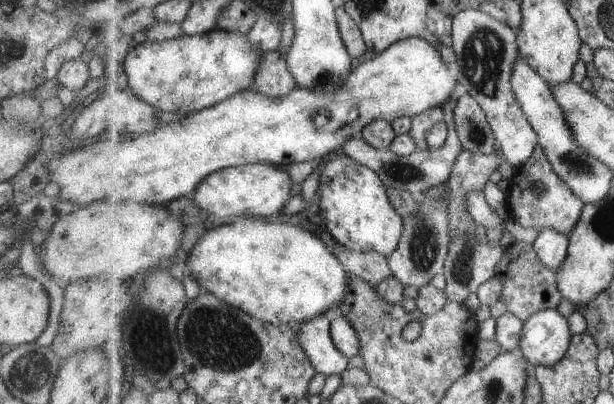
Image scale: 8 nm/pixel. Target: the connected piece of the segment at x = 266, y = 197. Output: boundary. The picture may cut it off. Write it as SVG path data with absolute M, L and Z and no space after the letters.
M250 163L235 167L226 167L209 174L196 190L190 200L201 209L202 213L216 215L220 218L258 217L270 218L282 213L282 208L292 196L292 179L286 168L270 163Z

